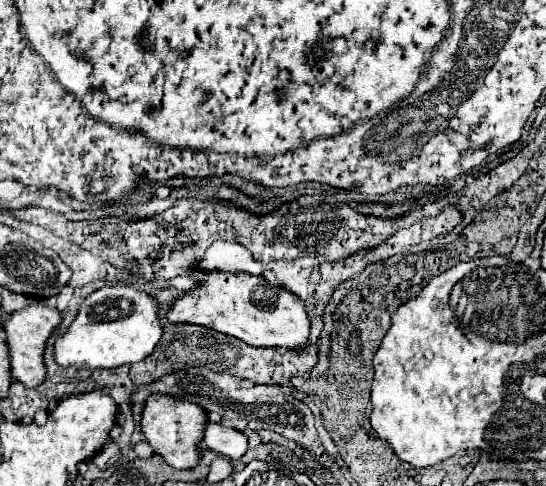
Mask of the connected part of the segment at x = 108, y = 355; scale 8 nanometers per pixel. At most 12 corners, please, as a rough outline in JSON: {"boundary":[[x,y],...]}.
{"boundary":[[127,285],[83,299],[57,337],[61,367],[143,361],[163,329]]}

